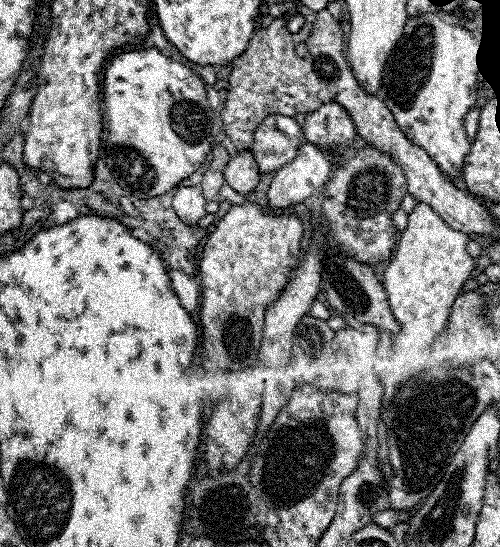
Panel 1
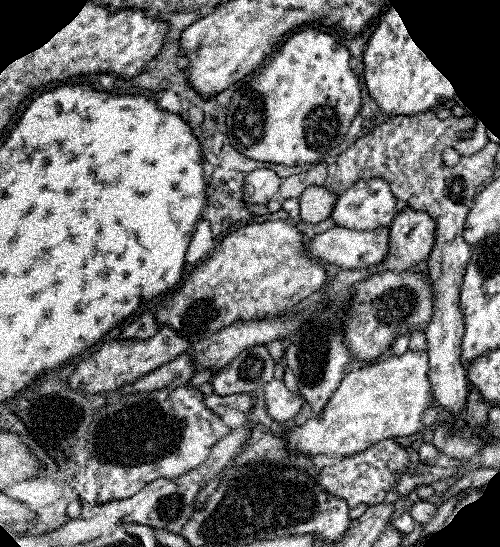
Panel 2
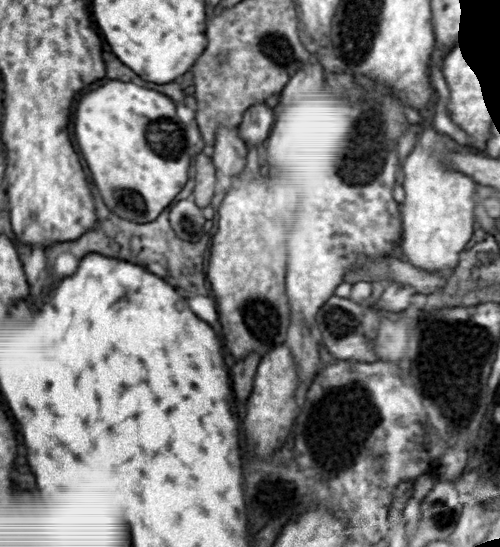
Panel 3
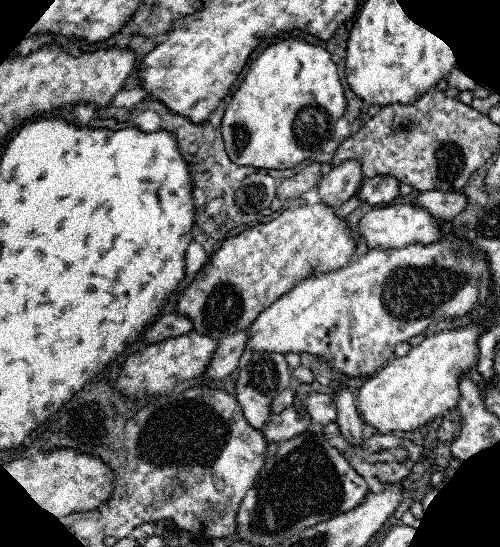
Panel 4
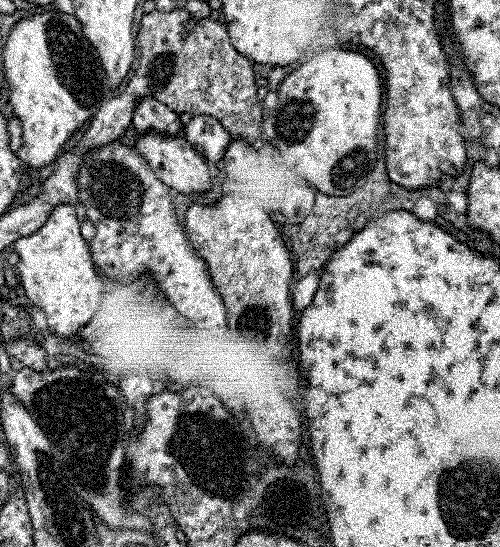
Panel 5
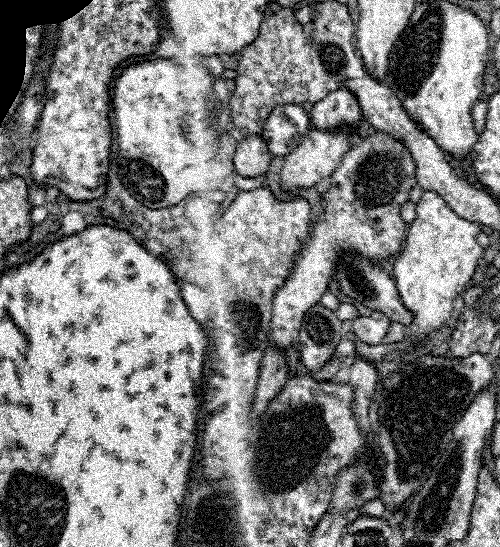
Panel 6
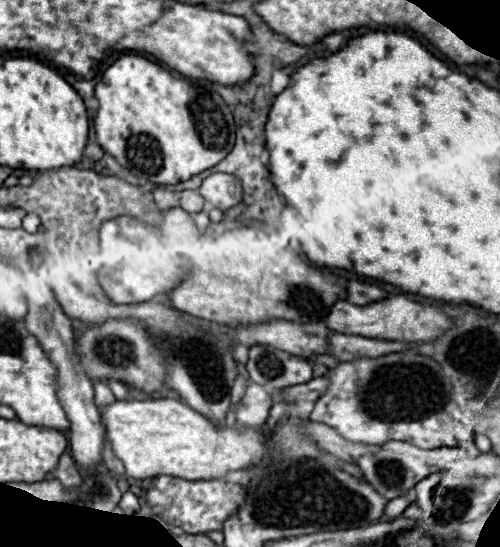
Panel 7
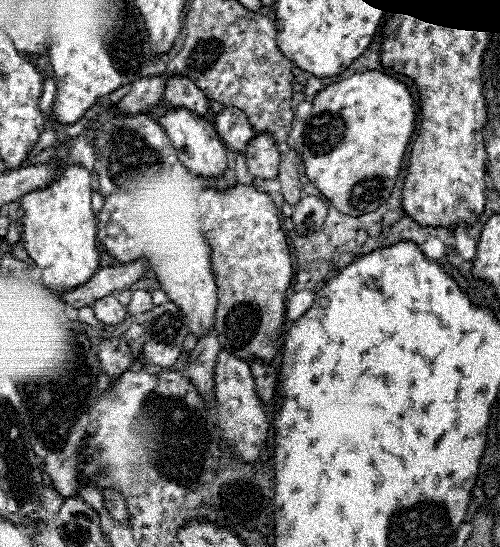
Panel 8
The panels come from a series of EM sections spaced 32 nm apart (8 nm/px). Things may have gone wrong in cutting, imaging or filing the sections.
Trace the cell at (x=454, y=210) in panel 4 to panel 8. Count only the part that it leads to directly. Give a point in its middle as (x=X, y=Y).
(x=179, y=92)

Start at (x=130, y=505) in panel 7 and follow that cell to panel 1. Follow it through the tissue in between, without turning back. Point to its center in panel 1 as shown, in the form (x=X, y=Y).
(x=496, y=274)

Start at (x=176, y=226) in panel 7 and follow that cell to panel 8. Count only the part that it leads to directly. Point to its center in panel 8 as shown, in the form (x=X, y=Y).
(x=262, y=159)

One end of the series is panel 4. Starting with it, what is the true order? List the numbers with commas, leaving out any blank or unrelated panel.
4, 3, 8, 5, 6, 1, 2, 7

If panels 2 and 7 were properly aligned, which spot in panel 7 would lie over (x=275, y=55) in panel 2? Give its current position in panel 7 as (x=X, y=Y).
(x=165, y=71)

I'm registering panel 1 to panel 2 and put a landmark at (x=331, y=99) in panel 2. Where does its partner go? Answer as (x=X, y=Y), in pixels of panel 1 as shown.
(x=175, y=93)

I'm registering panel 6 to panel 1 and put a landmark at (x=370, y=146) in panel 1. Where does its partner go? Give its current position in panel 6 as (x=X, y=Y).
(x=377, y=136)

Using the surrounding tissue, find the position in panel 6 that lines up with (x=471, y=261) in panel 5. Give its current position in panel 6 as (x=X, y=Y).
(x=29, y=277)

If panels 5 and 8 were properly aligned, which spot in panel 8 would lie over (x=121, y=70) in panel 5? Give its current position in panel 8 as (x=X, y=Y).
(x=165, y=48)

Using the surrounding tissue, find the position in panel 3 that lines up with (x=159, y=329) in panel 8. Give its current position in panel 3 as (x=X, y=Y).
(x=344, y=323)

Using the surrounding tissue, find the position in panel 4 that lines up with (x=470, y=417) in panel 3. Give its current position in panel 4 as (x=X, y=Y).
(x=263, y=535)

